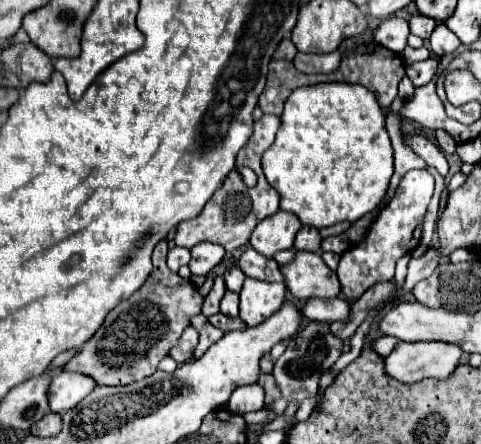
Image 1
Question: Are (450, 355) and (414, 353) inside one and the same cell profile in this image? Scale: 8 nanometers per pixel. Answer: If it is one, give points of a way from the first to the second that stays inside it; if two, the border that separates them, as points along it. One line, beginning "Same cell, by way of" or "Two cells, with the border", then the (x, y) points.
Same cell, by way of (432, 352)

